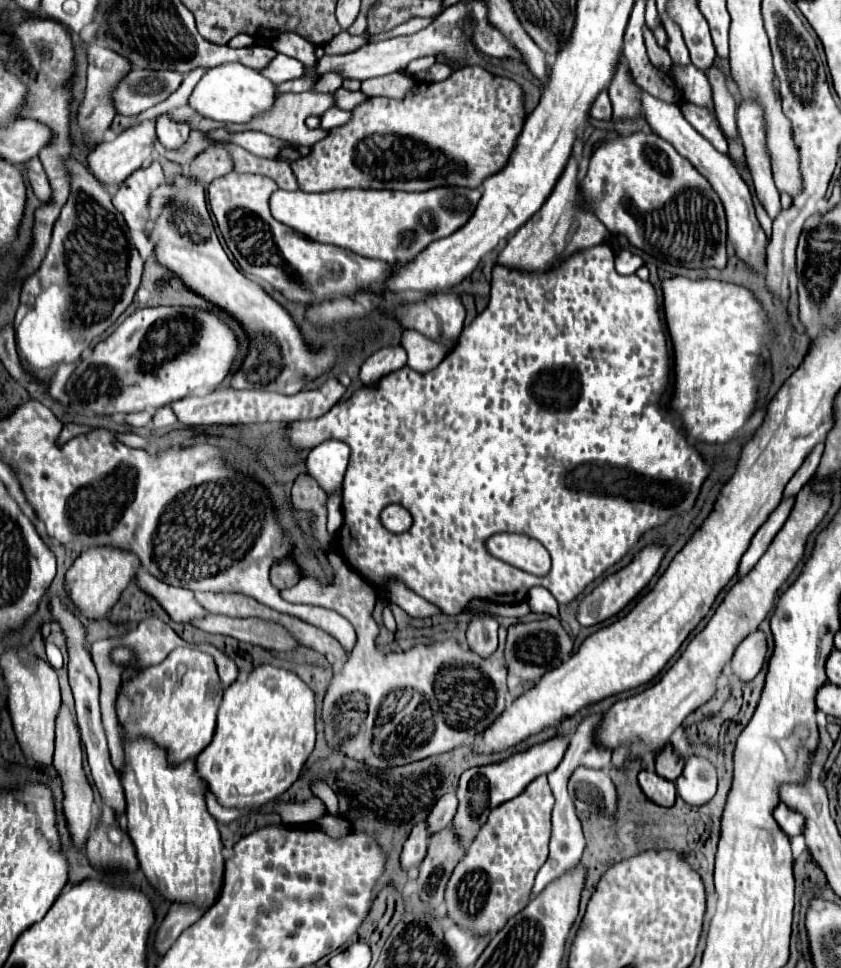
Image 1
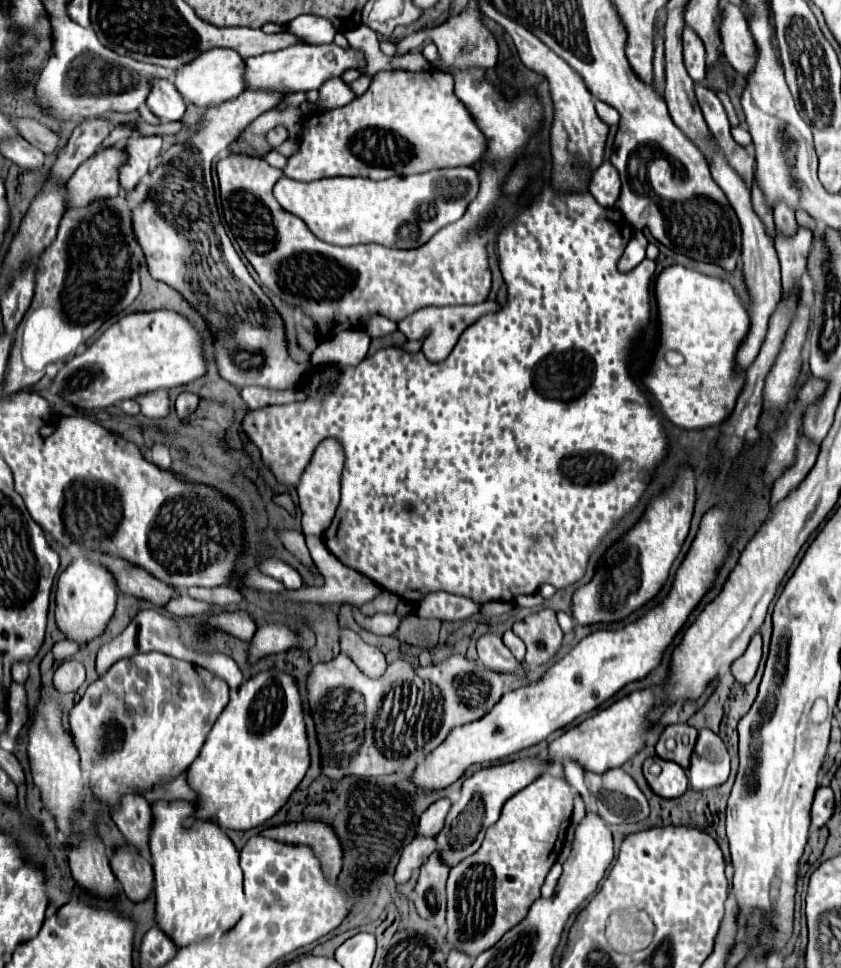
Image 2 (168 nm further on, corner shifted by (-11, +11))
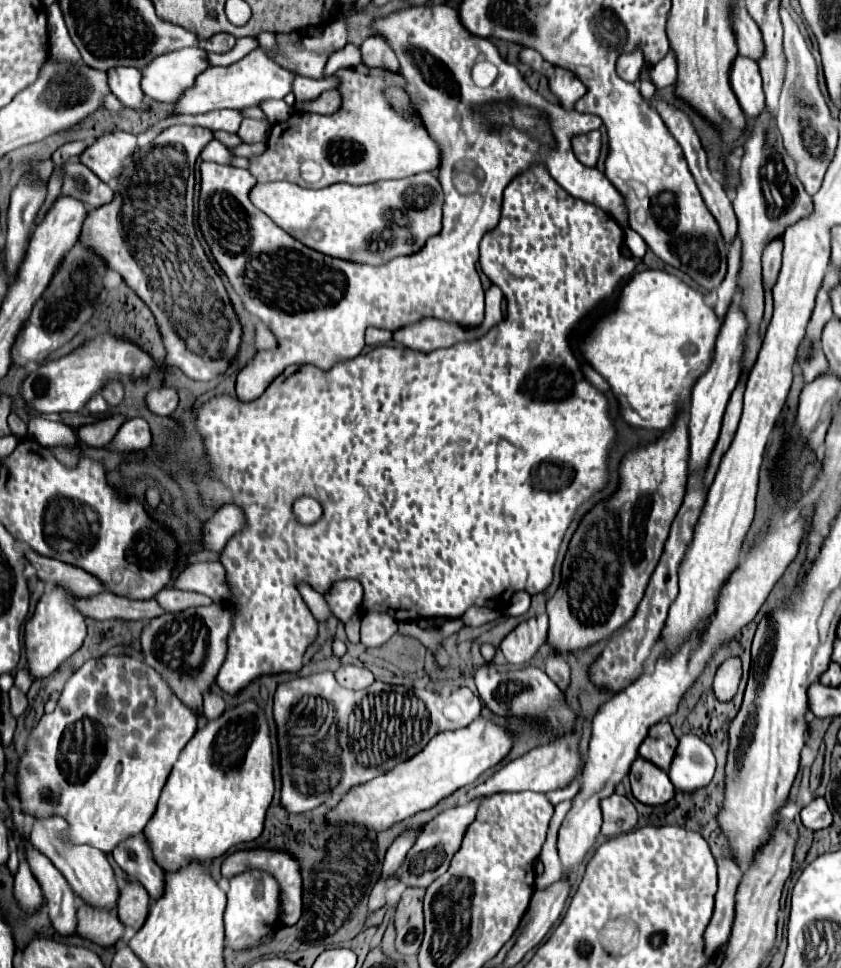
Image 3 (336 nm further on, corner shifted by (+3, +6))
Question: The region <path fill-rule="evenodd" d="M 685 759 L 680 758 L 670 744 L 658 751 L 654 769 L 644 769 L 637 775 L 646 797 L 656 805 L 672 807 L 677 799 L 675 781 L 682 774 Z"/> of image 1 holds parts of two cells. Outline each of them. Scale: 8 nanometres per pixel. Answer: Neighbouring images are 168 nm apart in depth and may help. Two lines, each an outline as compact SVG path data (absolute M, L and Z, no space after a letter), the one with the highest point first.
M666 744L664 748L658 751L654 769L656 770L656 774L660 775L660 777L675 782L682 774L684 764L685 759L680 758L670 744Z
M644 769L637 775L638 783L646 797L656 805L672 807L677 799L675 782L656 774L655 769Z

